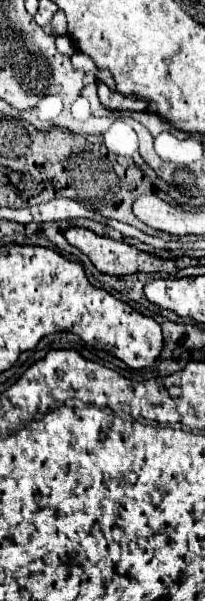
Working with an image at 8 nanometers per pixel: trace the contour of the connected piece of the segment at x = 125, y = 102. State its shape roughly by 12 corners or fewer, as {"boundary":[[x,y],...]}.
{"boundary":[[103,82],[99,100],[109,110],[147,110],[145,100],[109,90]]}

